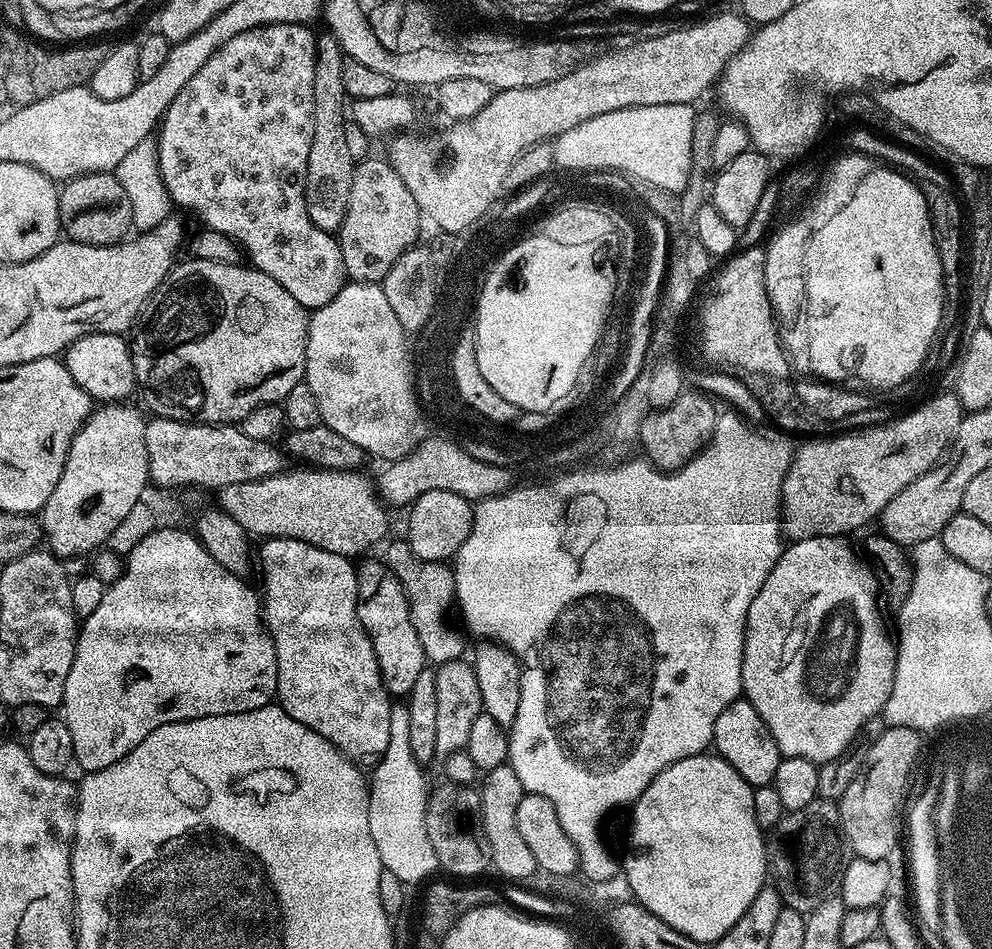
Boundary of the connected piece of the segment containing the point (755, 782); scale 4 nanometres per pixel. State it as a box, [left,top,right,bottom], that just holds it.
[712,698,782,789]

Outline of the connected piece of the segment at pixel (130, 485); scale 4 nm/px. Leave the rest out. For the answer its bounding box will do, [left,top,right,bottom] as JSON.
[42,402,150,558]

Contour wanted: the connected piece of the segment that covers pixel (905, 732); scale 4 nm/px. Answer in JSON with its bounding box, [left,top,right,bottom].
[838,724,922,860]

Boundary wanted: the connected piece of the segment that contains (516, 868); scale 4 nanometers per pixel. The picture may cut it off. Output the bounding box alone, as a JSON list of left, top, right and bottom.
[478,763,537,882]

